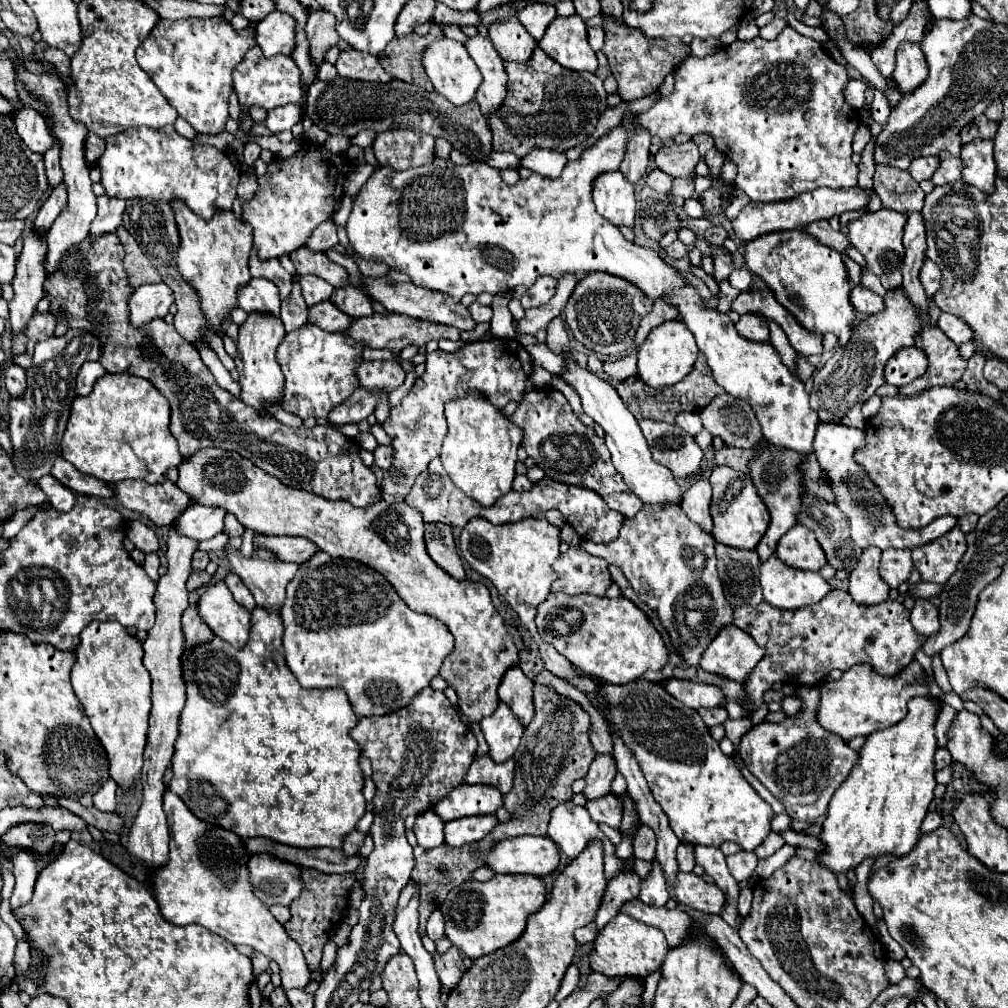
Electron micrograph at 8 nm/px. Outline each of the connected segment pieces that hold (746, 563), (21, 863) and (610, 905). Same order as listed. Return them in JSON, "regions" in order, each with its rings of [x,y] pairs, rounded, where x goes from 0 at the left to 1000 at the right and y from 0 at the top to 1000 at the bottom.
{"regions":[[[[710,539],[710,553],[718,590],[724,600],[734,602],[756,598],[756,584],[752,576],[754,555],[750,549]]],[[[20,842],[18,846],[8,850],[8,854],[14,860],[12,866],[16,870],[16,880],[14,880],[14,886],[10,890],[12,902],[18,902],[32,892],[32,882],[34,882],[38,864],[40,864],[38,852],[40,852],[38,846],[34,846],[32,842]]],[[[629,850],[619,852],[619,860],[623,860],[623,866],[615,866],[615,870],[609,870],[603,880],[601,880],[601,888],[599,894],[591,906],[591,922],[595,924],[607,910],[611,910],[615,906],[615,898],[619,898],[619,894],[629,894],[633,892],[635,886],[635,870],[629,864]]]]}

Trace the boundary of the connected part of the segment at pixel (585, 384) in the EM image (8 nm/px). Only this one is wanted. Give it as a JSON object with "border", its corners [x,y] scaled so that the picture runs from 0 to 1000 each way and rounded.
{"border":[[[560,354],[562,358],[562,370],[556,372],[562,380],[565,380],[567,384],[571,384],[575,396],[577,396],[577,408],[587,414],[593,422],[599,424],[601,428],[601,443],[607,449],[607,461],[611,463],[611,467],[617,471],[619,479],[623,481],[623,485],[639,499],[639,501],[673,501],[677,497],[677,485],[671,479],[669,471],[665,469],[663,463],[651,459],[645,451],[643,439],[633,424],[633,418],[629,416],[629,412],[619,404],[617,396],[613,394],[613,390],[609,388],[607,382],[603,382],[601,378],[597,378],[595,374],[591,374],[589,370],[585,370],[583,366],[571,362],[567,358],[567,354]]]}

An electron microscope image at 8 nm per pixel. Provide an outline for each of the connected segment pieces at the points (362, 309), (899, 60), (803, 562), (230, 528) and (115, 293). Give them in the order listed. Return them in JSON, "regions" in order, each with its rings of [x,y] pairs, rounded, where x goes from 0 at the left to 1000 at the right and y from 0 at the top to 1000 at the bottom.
{"regions":[[[[349,283],[331,287],[327,299],[337,309],[341,309],[343,313],[347,313],[349,316],[353,316],[353,314],[365,314],[365,313],[371,311],[369,299],[365,297],[365,293],[361,289],[357,289],[355,285],[349,285]]],[[[895,43],[889,53],[889,66],[883,74],[895,94],[905,92],[921,76],[917,53],[909,43]]],[[[788,521],[772,537],[770,553],[782,563],[798,566],[812,566],[819,559],[817,547],[813,545],[808,529],[798,525],[796,521]]],[[[228,509],[222,513],[222,529],[226,531],[226,533],[236,533],[236,531],[240,531],[242,529],[242,523],[234,517],[234,513],[230,513]]],[[[105,231],[93,239],[87,235],[81,243],[71,245],[62,267],[44,279],[50,309],[54,313],[62,309],[73,326],[79,324],[97,332],[101,338],[99,360],[107,370],[139,372],[167,396],[169,430],[177,438],[181,453],[188,453],[202,443],[216,443],[238,449],[286,483],[304,485],[329,497],[347,497],[353,503],[377,497],[373,471],[357,457],[353,438],[347,438],[331,424],[290,426],[270,412],[258,414],[254,406],[218,386],[194,344],[187,342],[175,330],[173,322],[153,316],[141,326],[131,324],[125,305],[131,287],[127,285],[121,257],[123,247],[113,231]]]]}

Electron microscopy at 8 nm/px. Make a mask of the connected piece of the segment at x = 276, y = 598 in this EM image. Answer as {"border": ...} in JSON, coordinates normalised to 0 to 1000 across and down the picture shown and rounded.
{"border":[[[228,541],[222,543],[222,551],[228,557],[230,568],[234,568],[242,580],[250,586],[256,602],[276,606],[282,590],[284,580],[296,566],[296,559],[282,559],[282,557],[264,557],[264,555],[242,555],[238,545]]]}

